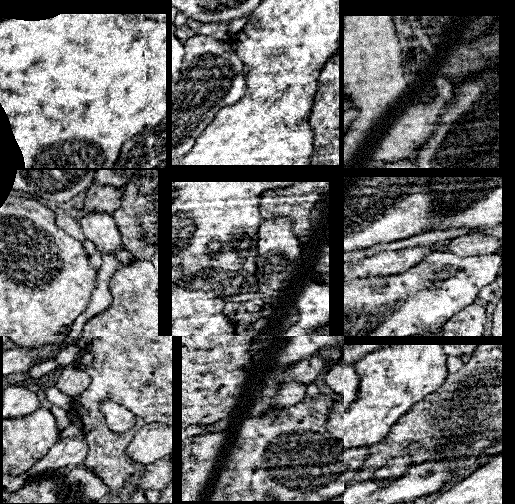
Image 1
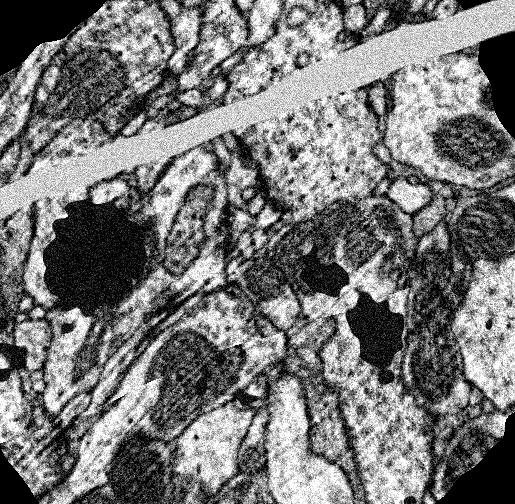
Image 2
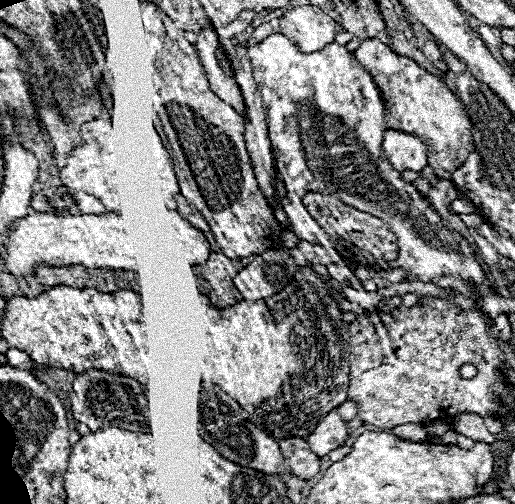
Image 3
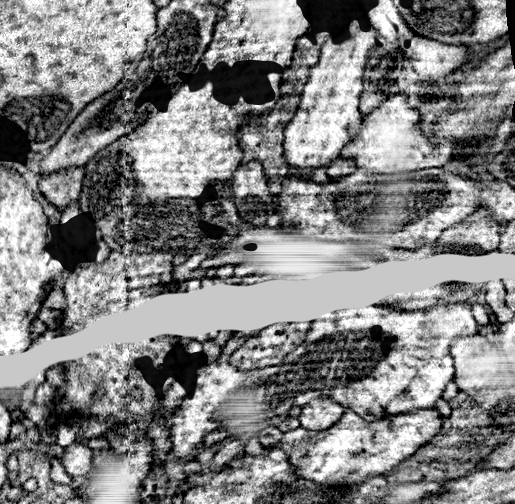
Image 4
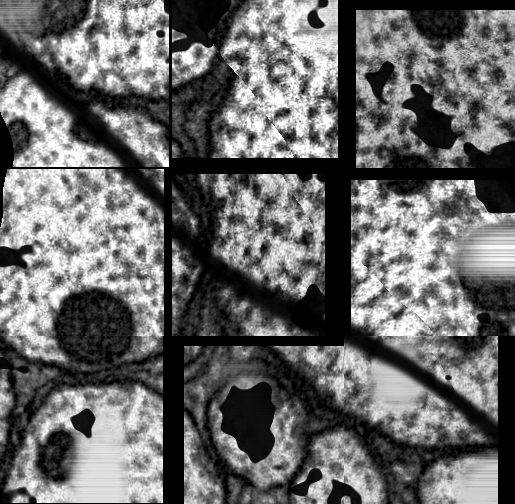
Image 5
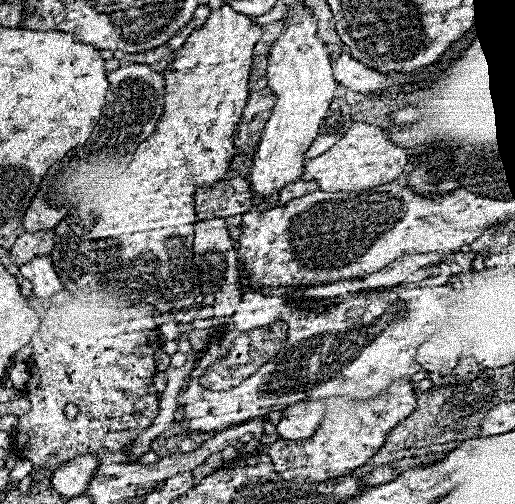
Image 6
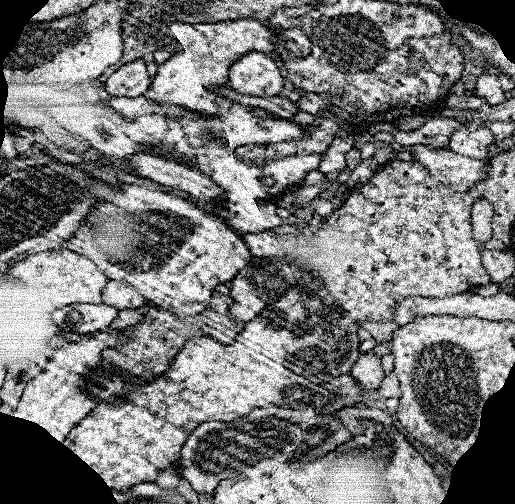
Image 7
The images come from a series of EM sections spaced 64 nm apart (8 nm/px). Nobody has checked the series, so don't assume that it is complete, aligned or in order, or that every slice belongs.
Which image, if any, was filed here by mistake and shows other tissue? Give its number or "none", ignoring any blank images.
5

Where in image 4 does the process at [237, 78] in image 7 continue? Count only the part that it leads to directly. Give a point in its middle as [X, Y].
[318, 415]

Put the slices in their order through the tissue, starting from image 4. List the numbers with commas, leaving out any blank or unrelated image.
4, 3, 6, 2, 1, 7

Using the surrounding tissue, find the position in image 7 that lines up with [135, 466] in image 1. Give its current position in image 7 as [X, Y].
[497, 164]

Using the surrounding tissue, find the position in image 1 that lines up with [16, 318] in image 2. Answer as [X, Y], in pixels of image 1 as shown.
[469, 358]

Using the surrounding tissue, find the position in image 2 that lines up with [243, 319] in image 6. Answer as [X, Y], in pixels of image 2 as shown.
[213, 261]

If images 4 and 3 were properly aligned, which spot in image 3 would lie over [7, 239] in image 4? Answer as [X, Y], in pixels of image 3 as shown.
[370, 494]

